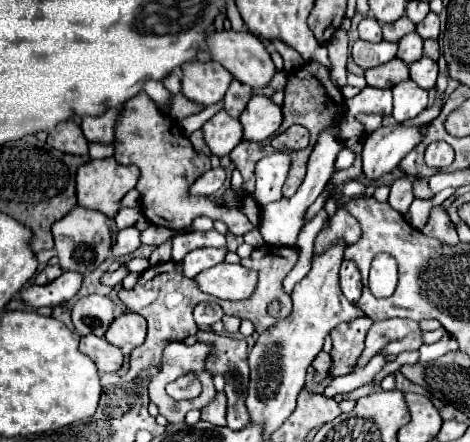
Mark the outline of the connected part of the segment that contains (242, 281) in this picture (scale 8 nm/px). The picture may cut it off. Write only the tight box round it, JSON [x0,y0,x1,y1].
[196,264,258,300]

